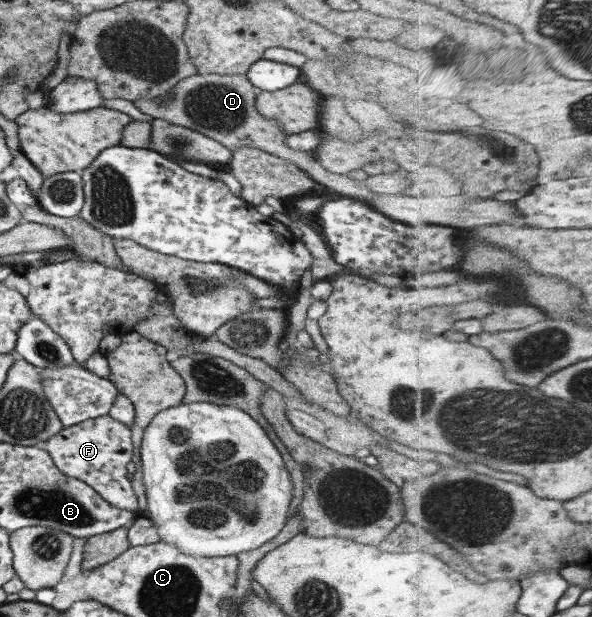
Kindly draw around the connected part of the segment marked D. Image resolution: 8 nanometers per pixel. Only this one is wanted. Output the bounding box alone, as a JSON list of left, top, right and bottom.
[133,74,375,202]

